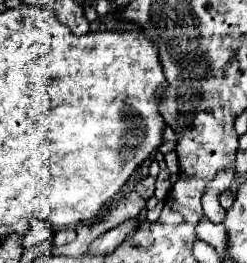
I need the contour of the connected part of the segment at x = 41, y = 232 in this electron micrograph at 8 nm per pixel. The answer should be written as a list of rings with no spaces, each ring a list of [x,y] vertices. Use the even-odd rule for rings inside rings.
[[[33,219],[33,221],[29,223],[27,235],[23,237],[23,245],[25,245],[25,247],[33,247],[33,245],[37,245],[37,243],[43,243],[43,241],[49,239],[51,235],[53,235],[53,233],[51,233],[51,227],[49,227],[47,221],[43,221],[43,219]]]

